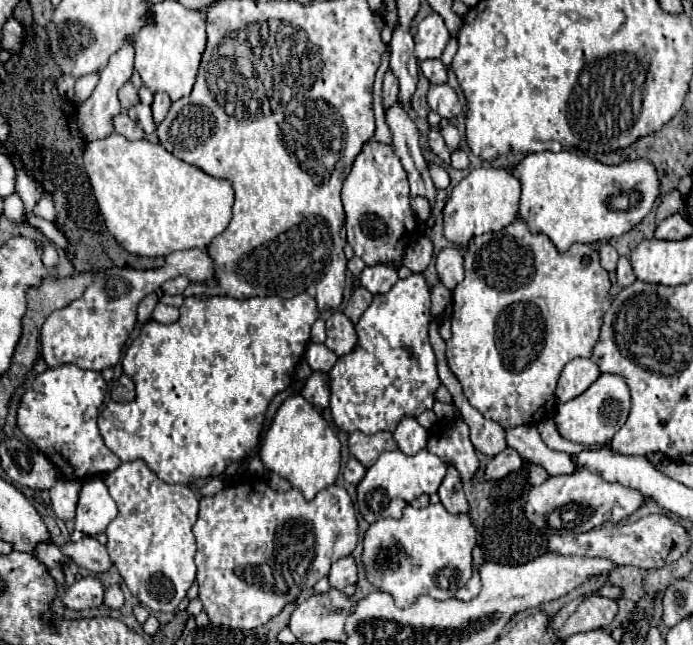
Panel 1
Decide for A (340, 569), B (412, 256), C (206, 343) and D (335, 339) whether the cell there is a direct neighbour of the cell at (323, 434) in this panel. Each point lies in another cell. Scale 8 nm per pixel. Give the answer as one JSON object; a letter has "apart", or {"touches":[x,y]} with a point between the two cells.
{"A":"apart","B":"apart","C":{"touches":[260,441]},"D":"apart"}

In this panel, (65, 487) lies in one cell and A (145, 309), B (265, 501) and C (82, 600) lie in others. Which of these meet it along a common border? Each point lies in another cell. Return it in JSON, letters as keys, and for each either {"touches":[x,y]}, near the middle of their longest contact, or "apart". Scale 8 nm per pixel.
{"A":"apart","B":"apart","C":"apart"}

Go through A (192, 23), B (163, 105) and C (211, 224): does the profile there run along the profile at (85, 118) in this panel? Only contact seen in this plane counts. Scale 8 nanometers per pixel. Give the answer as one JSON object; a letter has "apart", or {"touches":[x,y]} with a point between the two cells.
{"A":{"touches":[134,53]},"B":"apart","C":{"touches":[100,138]}}

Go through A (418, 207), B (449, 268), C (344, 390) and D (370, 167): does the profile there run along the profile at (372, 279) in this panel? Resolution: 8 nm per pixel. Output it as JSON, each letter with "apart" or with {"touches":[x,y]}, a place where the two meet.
{"A":"apart","B":"apart","C":{"touches":[388,289]},"D":{"touches":[379,263]}}

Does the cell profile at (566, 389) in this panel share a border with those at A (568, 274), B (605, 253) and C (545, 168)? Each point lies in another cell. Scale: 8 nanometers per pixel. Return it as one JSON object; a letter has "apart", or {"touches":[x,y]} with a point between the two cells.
{"A":{"touches":[562,369]},"B":"apart","C":"apart"}

